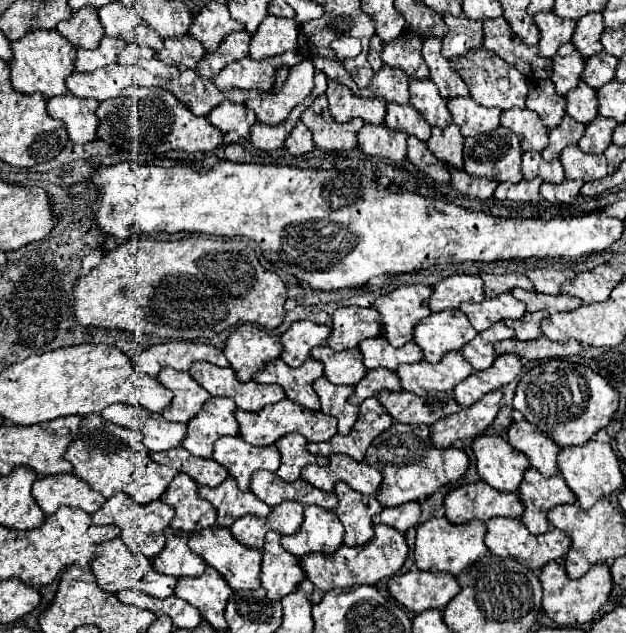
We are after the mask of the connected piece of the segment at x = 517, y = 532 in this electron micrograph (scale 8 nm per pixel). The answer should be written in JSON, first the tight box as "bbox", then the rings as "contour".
{"bbox":[485,517,571,571],"contour":[[[493,517],[487,521],[487,535],[485,535],[485,545],[489,547],[491,553],[501,555],[501,557],[511,557],[517,561],[525,561],[529,569],[539,571],[545,563],[561,559],[567,555],[571,547],[571,539],[567,533],[561,529],[551,529],[549,533],[543,535],[531,535],[527,527],[521,525],[519,519],[507,519],[507,517]]]}

